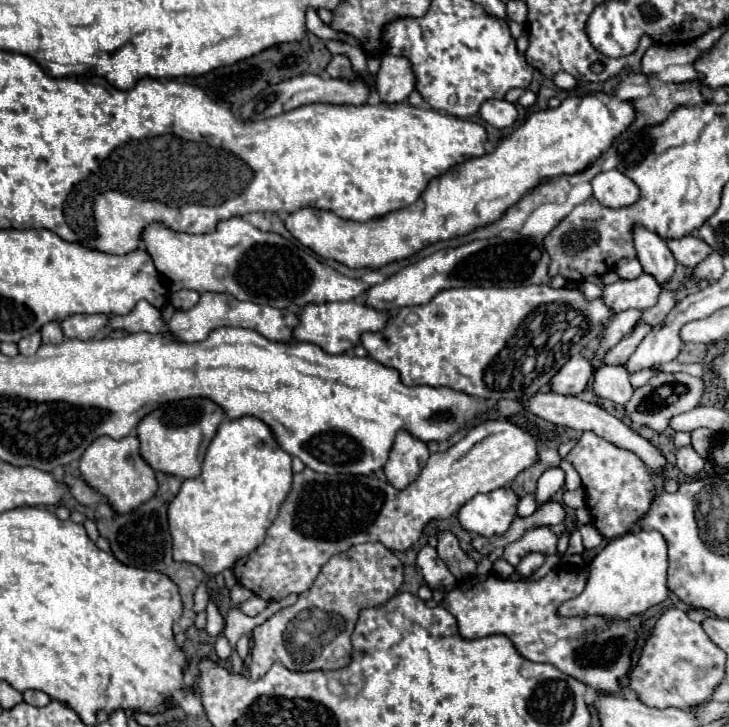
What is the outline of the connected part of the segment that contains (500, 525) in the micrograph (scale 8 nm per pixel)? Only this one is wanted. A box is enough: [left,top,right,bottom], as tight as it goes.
[458,487,520,537]

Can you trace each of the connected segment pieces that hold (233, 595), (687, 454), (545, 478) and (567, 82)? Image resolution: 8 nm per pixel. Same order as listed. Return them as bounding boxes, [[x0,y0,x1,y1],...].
[[230,583,254,603],[676,447,706,477],[536,467,564,503],[554,72,576,90]]

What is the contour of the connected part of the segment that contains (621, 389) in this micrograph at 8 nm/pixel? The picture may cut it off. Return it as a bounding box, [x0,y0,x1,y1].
[592,363,632,405]

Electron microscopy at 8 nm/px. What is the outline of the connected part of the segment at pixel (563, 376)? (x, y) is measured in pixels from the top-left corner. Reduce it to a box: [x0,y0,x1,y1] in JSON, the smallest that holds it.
[550,355,592,395]

